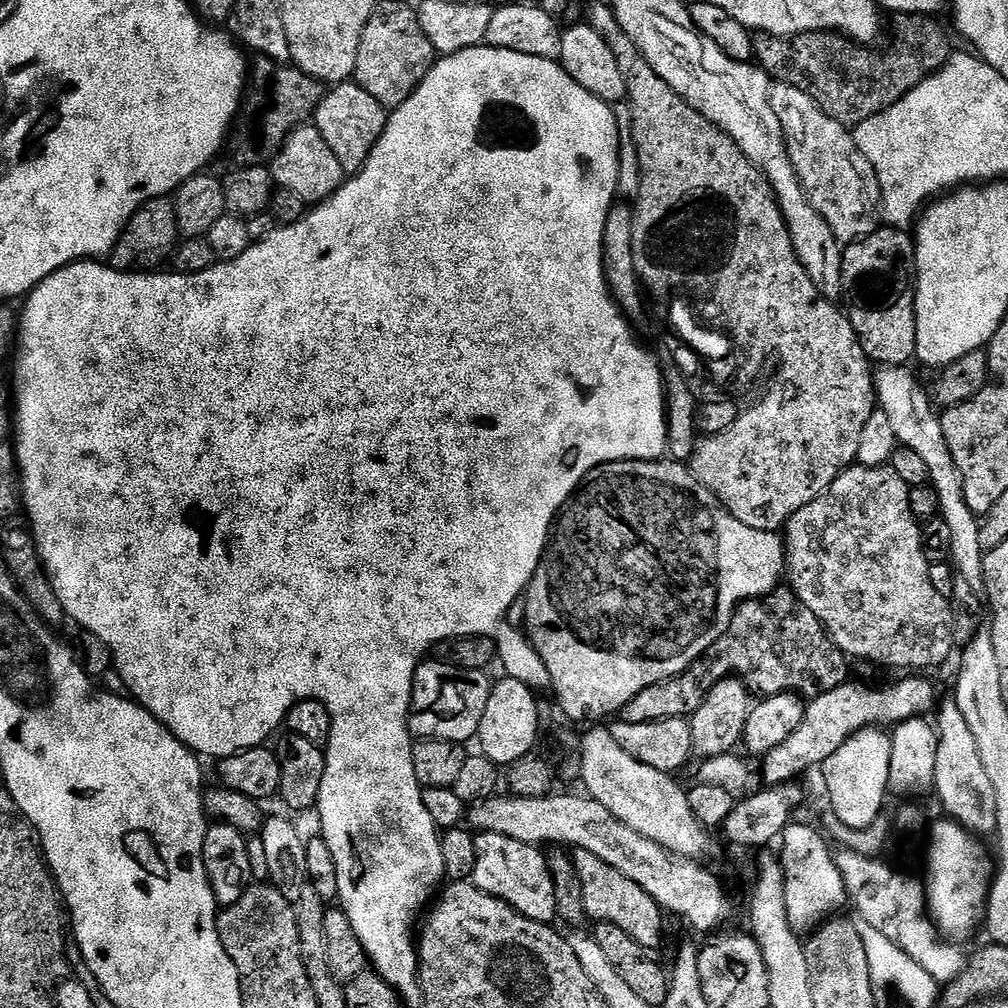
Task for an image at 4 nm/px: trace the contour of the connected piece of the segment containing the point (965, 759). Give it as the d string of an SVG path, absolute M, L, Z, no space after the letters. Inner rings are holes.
M948 698L948 712L944 712L944 744L938 742L938 766L936 767L936 791L947 815L960 827L977 837L992 836L998 822L998 806L994 798L994 785L982 766L974 734L966 726L966 718L958 710L955 699Z

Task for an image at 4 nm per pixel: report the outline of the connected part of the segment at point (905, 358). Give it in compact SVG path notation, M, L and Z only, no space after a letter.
M881 226L874 234L847 245L843 254L842 304L858 334L862 350L876 366L902 368L911 365L916 355L916 245L913 237L899 228Z

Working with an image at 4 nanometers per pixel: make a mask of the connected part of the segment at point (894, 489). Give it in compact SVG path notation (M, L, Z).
M853 466L846 469L840 477L829 486L810 506L802 506L793 514L782 529L784 542L784 563L786 565L786 580L789 580L791 591L820 620L825 633L836 644L837 648L849 658L857 656L860 660L869 660L872 664L885 664L888 668L908 668L904 670L924 670L920 668L936 668L948 660L948 655L954 649L952 639L952 621L954 608L949 597L938 594L930 582L930 564L926 554L922 554L921 525L916 515L910 510L909 486L894 474L891 466L883 468L862 468Z

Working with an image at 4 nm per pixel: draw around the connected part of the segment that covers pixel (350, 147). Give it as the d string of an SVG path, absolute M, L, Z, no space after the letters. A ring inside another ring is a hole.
M345 82L325 91L316 108L314 127L322 134L326 146L330 146L334 158L338 158L338 166L342 166L344 173L355 174L363 170L374 146L382 138L389 115L389 109L384 108L378 98L366 94L360 84Z

